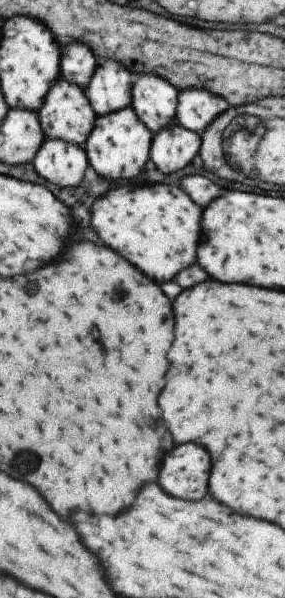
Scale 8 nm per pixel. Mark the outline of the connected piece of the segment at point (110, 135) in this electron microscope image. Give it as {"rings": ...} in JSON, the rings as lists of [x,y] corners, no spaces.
{"rings":[[[129,106],[107,116],[97,116],[92,132],[83,148],[86,151],[90,172],[97,173],[103,179],[119,181],[133,179],[141,175],[151,160],[150,151],[153,135],[134,109]]]}

